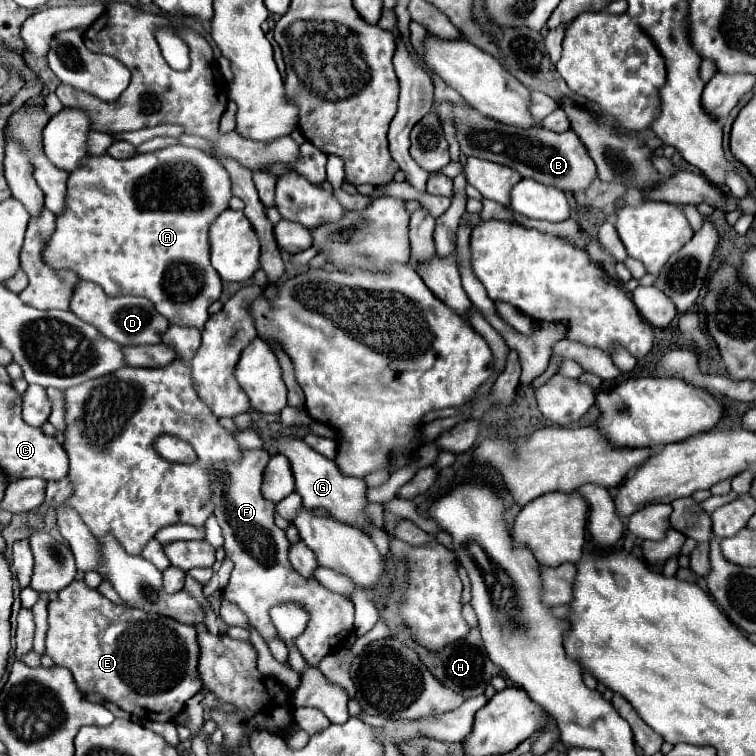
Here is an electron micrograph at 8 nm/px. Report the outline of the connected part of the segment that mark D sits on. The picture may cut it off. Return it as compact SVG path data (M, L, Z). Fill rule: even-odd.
M79 280L73 298L71 298L71 310L83 318L85 322L97 326L101 334L105 334L109 340L131 346L131 344L161 344L161 336L169 328L167 318L163 318L151 300L145 300L143 296L105 296L105 292L87 280Z

